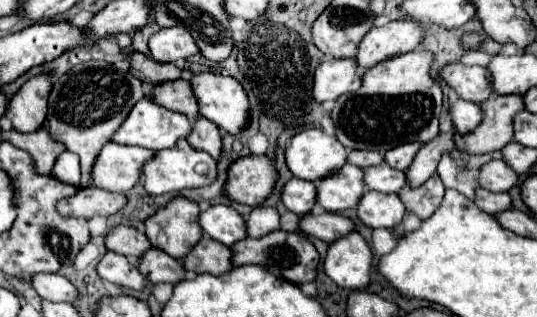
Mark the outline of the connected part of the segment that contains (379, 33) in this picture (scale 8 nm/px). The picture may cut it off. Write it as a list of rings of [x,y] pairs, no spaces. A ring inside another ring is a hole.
[[[396,20],[382,28],[372,28],[358,46],[358,66],[368,70],[384,58],[414,50],[424,38],[424,28],[424,24],[412,20]]]

